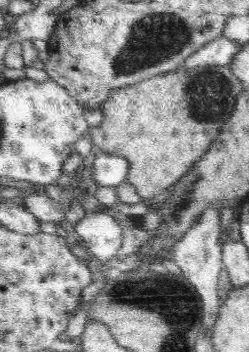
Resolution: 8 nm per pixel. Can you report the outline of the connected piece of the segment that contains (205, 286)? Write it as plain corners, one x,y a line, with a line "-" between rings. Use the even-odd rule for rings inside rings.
209,207
201,215
199,221
193,225
171,249
167,249
161,257
171,259
181,273
193,284
193,288
199,293
203,306
202,329
211,329
218,318
220,308
220,296
218,293
219,274
222,272
222,244
220,242
221,224
219,221
219,209

